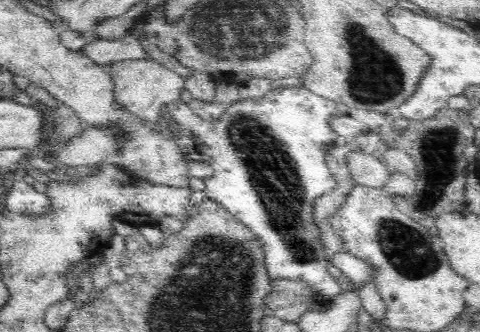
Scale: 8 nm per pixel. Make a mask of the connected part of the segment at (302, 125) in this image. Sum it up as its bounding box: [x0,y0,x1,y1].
[160,87,348,304]

